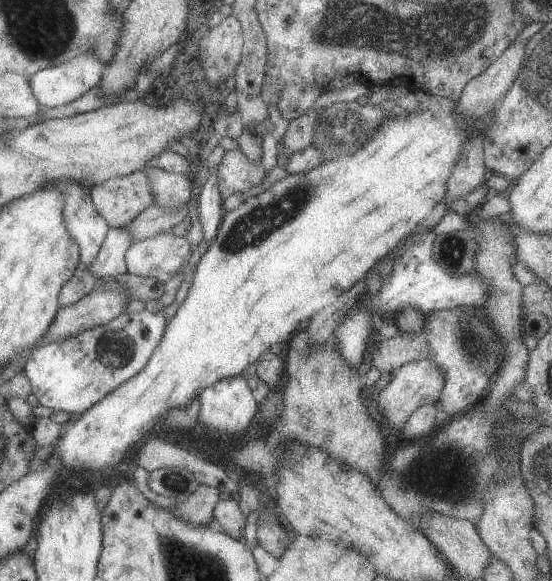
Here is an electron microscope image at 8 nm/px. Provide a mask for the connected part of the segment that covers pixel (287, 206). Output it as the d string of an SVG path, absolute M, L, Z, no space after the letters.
M436 98L437 103L431 104L428 107L424 107L425 104L419 103L419 109L416 112L404 112L399 111L398 113L394 112L393 117L386 117L376 128L373 132L373 135L367 138L367 141L365 143L362 143L359 147L353 148L348 152L342 152L339 155L336 155L330 159L323 160L318 166L312 167L309 171L306 171L304 174L294 174L290 173L286 177L283 177L279 181L276 181L268 188L267 190L264 190L264 192L247 198L243 203L240 203L236 208L229 212L224 212L223 217L220 223L220 226L218 227L218 232L216 233L216 236L213 238L213 243L211 246L209 246L205 253L200 257L199 261L194 264L194 272L193 272L193 281L191 283L190 288L187 290L187 294L185 298L183 299L183 302L180 303L180 306L176 309L175 313L173 314L173 317L166 323L164 332L162 333L162 338L160 339L160 342L158 343L158 346L154 349L154 352L150 355L150 358L148 359L148 362L142 367L142 370L138 374L135 374L132 378L129 378L128 380L125 380L122 384L119 384L115 390L110 391L107 395L104 395L96 404L93 404L90 408L87 408L81 416L75 420L74 422L70 422L66 429L64 434L61 438L58 438L54 443L56 443L56 447L54 449L54 452L52 456L50 456L50 464L52 462L56 462L58 464L58 468L82 468L82 469L91 469L91 470L98 470L100 468L108 468L108 466L114 466L120 462L120 460L125 459L124 456L126 456L128 453L133 450L132 446L134 444L140 444L140 438L154 426L154 423L168 408L174 408L174 406L184 406L186 402L188 402L188 398L197 397L198 393L206 386L210 386L210 384L214 384L215 382L218 382L218 380L228 377L233 377L234 375L240 375L240 372L248 366L248 364L252 363L254 364L258 358L260 358L260 355L262 353L266 353L266 350L272 344L283 344L285 345L286 342L288 342L290 336L295 332L296 328L298 328L301 325L305 325L306 322L309 320L309 318L314 314L317 313L319 310L322 310L325 306L328 306L329 304L332 304L332 301L344 291L347 291L354 283L357 283L360 279L365 278L366 272L368 270L372 270L373 266L378 263L382 258L386 257L388 254L390 254L392 248L394 246L397 246L401 240L403 240L405 237L408 237L409 234L411 234L412 230L414 230L415 226L418 226L424 218L426 218L426 214L430 212L431 208L434 208L438 202L442 201L445 196L445 190L447 189L447 178L451 175L452 169L454 168L454 165L457 163L457 160L459 159L460 153L461 153L461 147L465 143L465 141L469 138L469 134L467 131L469 130L469 126L467 125L467 120L465 119L465 116L462 113L459 113L456 109L449 110L448 104L439 104L439 99Z

